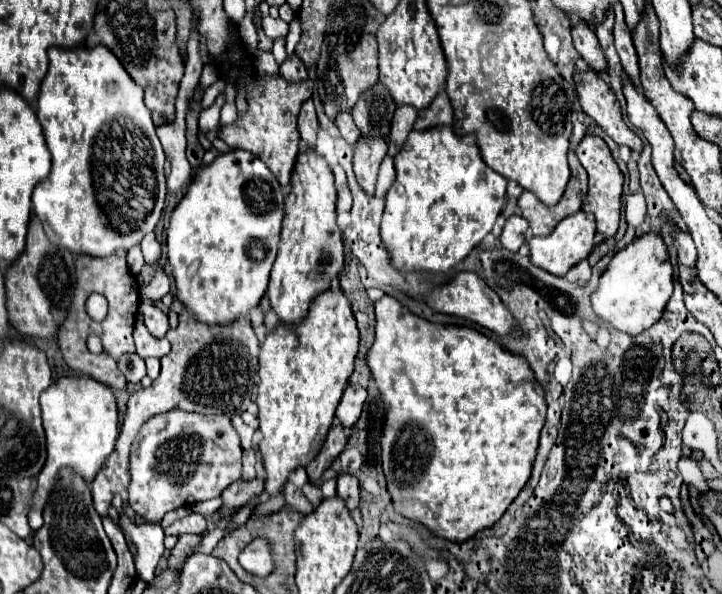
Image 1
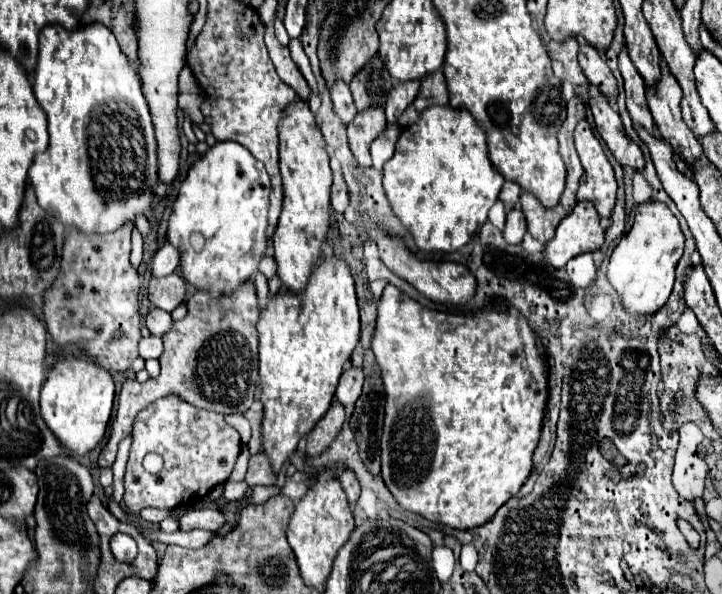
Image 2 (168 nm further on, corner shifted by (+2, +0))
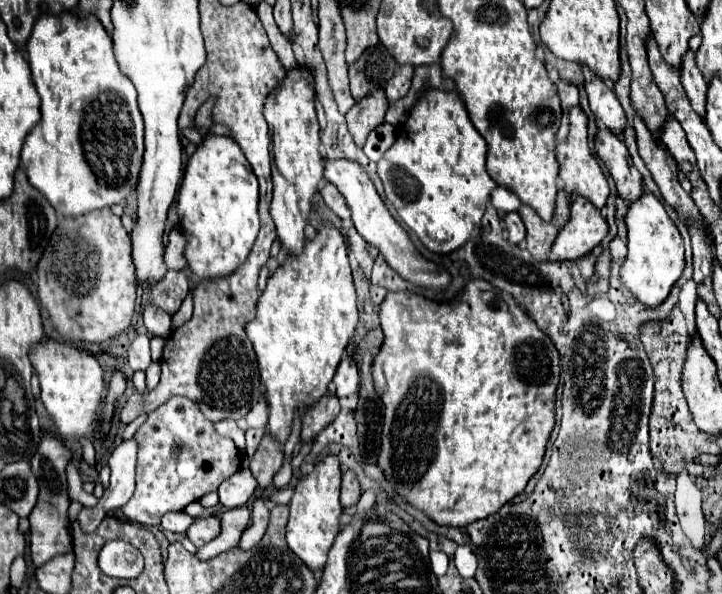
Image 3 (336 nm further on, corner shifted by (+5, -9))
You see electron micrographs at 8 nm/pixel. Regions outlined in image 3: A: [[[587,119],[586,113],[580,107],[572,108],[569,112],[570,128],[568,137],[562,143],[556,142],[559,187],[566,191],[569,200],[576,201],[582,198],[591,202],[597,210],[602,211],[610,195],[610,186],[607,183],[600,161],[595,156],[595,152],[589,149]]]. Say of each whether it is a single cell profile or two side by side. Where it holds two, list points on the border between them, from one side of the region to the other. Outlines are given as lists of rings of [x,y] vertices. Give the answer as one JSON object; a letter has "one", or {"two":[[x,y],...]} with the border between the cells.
{"A":"one"}

